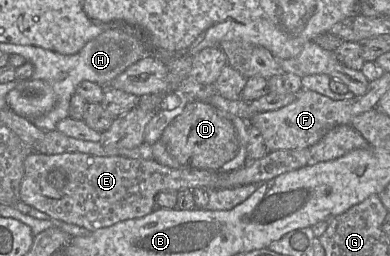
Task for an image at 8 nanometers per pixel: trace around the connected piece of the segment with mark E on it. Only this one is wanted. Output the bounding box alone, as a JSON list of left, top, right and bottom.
[20,153,221,232]

